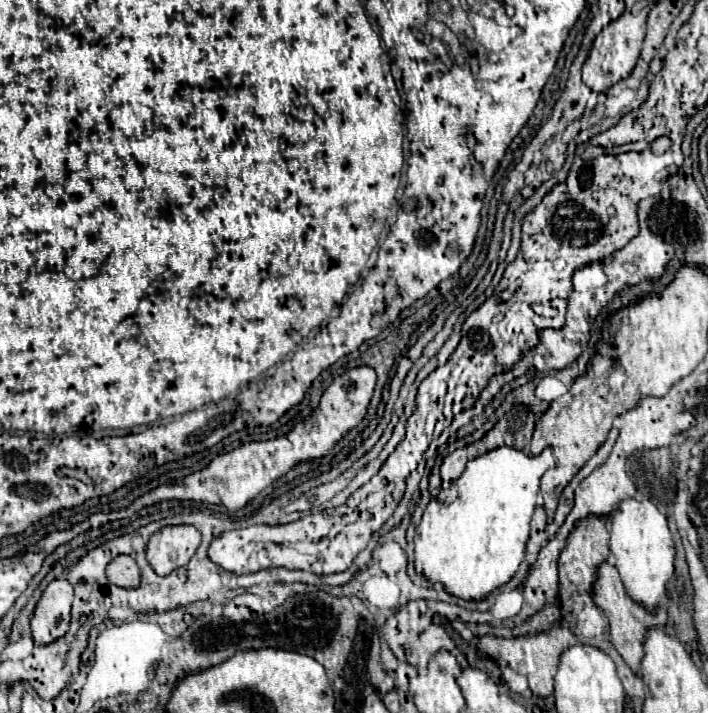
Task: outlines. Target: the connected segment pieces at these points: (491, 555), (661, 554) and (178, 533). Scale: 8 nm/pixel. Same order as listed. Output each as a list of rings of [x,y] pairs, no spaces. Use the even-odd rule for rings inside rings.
[[[500,446],[494,448],[482,456],[476,456],[468,460],[466,470],[462,476],[456,480],[458,486],[458,496],[452,502],[432,498],[430,504],[424,510],[422,522],[416,528],[416,572],[424,574],[432,582],[444,584],[444,588],[460,596],[464,600],[480,600],[494,588],[506,584],[514,572],[518,570],[518,564],[524,556],[524,548],[528,542],[528,530],[530,530],[530,518],[536,508],[536,498],[540,490],[540,478],[542,474],[556,464],[552,450],[544,448],[542,454],[538,456],[528,456],[518,448],[512,446]]]
[[[646,498],[622,500],[610,518],[610,552],[628,596],[652,612],[674,572],[674,542],[666,516]]]
[[[190,524],[164,526],[150,536],[146,558],[158,576],[184,566],[200,546],[200,532]]]

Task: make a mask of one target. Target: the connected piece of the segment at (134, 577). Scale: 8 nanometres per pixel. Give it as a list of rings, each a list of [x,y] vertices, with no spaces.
[[[120,554],[106,566],[106,576],[112,584],[122,588],[136,588],[140,584],[140,568],[132,556]]]

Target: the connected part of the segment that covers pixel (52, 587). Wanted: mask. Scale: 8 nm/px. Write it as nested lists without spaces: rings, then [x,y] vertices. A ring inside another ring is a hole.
[[[66,578],[52,580],[42,592],[32,616],[32,636],[36,644],[50,644],[68,632],[72,596],[74,588]]]

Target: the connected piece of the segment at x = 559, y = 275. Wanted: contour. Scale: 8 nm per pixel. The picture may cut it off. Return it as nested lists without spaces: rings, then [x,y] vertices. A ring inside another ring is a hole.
[[[624,152],[624,154],[602,154],[588,162],[576,160],[570,168],[568,178],[562,184],[556,184],[542,202],[522,218],[522,246],[512,264],[506,266],[500,284],[494,288],[494,294],[474,310],[464,326],[462,326],[462,340],[454,354],[448,358],[444,366],[456,374],[456,392],[454,404],[468,409],[476,402],[480,390],[488,384],[488,380],[498,374],[506,372],[520,360],[522,352],[530,346],[538,344],[536,330],[540,328],[562,328],[564,314],[566,314],[566,298],[572,290],[572,272],[582,268],[590,262],[598,262],[602,258],[612,256],[612,252],[620,250],[638,234],[638,218],[636,206],[642,198],[654,196],[660,192],[660,178],[666,176],[666,158],[652,156],[652,152]]]

